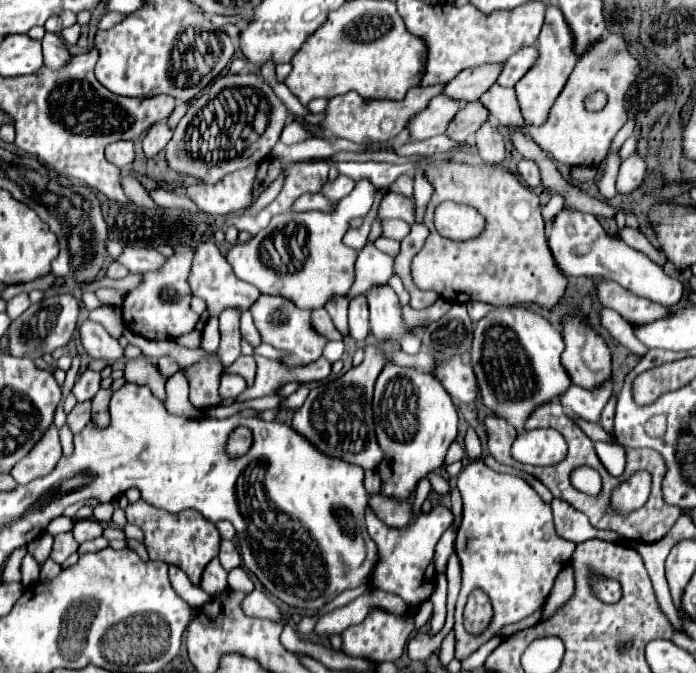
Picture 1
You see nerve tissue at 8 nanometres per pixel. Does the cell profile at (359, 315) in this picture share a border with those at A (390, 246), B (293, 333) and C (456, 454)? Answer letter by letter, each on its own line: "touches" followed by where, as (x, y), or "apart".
A: apart
B: apart
C: apart

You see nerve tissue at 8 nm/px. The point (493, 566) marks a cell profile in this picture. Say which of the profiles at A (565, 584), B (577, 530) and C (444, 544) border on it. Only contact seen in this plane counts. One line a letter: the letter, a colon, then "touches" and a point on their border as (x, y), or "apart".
A: touches (553, 584)
B: touches (555, 528)
C: touches (455, 540)

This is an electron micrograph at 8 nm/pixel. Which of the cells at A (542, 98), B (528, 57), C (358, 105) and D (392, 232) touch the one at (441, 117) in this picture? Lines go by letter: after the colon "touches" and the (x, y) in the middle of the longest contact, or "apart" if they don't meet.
A: apart
B: apart
C: touches (420, 110)
D: apart

